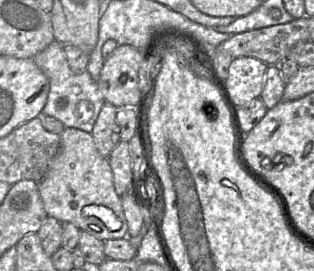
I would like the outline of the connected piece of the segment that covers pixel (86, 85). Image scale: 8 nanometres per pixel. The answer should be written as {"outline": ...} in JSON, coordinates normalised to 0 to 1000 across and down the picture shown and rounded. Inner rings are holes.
{"outline":[[[178,148],[166,151],[140,185],[105,210],[115,240],[134,258],[156,295],[156,343],[150,376],[134,406],[134,424],[172,432],[188,443],[210,472],[239,472],[268,487],[290,491],[309,443],[315,413],[338,380],[331,358],[283,266],[232,269],[197,162]],[[207,362],[213,384],[204,399],[188,399],[182,369]]]}

